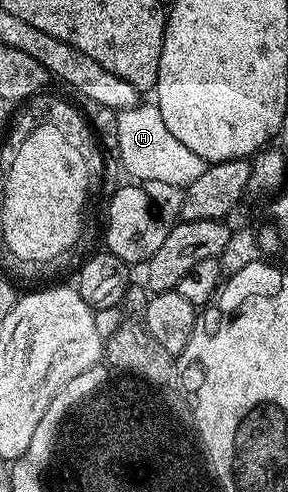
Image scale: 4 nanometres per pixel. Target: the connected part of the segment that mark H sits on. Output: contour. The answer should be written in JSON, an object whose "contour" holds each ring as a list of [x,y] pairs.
{"contour":[[[139,103],[130,109],[122,109],[117,117],[117,153],[130,173],[130,178],[144,183],[155,179],[158,183],[171,183],[172,185],[187,186],[195,183],[199,175],[207,167],[207,162],[199,159],[195,151],[190,151],[171,135],[167,123],[163,123],[163,115],[156,103]]]}

